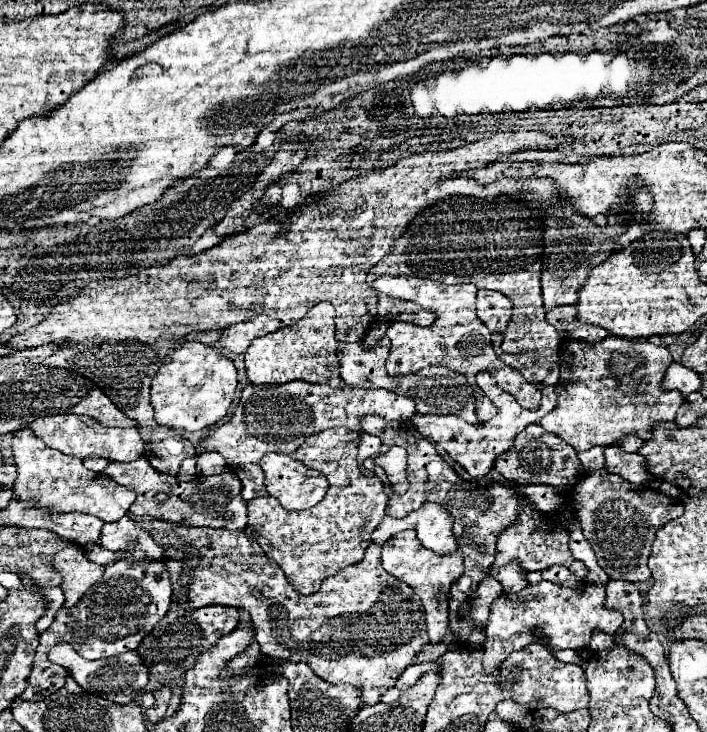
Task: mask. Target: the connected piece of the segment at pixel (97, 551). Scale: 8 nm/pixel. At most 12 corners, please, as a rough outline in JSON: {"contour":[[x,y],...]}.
{"contour":[[98,544],[86,552],[90,562],[114,562],[124,552],[110,552]]}

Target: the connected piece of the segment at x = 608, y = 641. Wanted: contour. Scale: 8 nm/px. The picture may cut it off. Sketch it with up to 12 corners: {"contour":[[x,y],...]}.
{"contour":[[594,630],[590,648],[610,650],[612,636]]}

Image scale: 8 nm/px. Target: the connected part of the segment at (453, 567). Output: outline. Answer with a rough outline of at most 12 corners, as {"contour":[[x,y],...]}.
{"contour":[[414,530],[382,546],[382,566],[422,600],[430,642],[448,630],[460,550],[436,556]]}

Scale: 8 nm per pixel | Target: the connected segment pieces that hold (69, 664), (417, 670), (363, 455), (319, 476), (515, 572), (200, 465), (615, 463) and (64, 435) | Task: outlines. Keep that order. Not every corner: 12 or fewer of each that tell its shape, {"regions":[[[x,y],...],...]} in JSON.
{"regions":[[[68,642],[50,662],[86,692],[128,704],[146,690],[136,652],[90,662]],[[436,662],[412,664],[398,678],[398,690],[410,688],[424,672],[440,672]],[[362,434],[358,446],[360,470],[374,476],[372,468],[366,468],[366,460],[372,460],[380,452],[380,438]],[[294,456],[260,460],[264,488],[286,510],[316,506],[328,490],[322,472]],[[520,562],[488,572],[502,584],[505,593],[520,592],[528,585]],[[218,452],[196,456],[196,472],[214,476],[228,470]],[[606,448],[606,468],[632,484],[650,480],[640,454]],[[78,414],[30,424],[48,448],[68,456],[132,462],[138,428],[100,426]]]}

